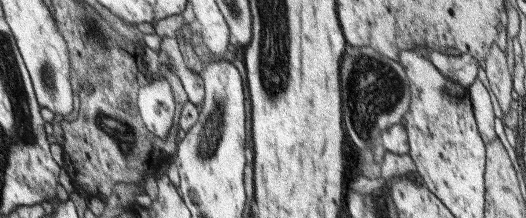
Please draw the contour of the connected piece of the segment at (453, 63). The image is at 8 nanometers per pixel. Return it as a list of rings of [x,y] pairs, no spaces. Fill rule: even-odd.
[[[431,50],[429,53],[430,63],[433,66],[438,66],[439,72],[446,72],[454,82],[468,89],[472,81],[476,79],[476,70],[478,63],[475,58],[472,58],[465,52],[460,52],[460,55],[446,55],[436,50]]]

